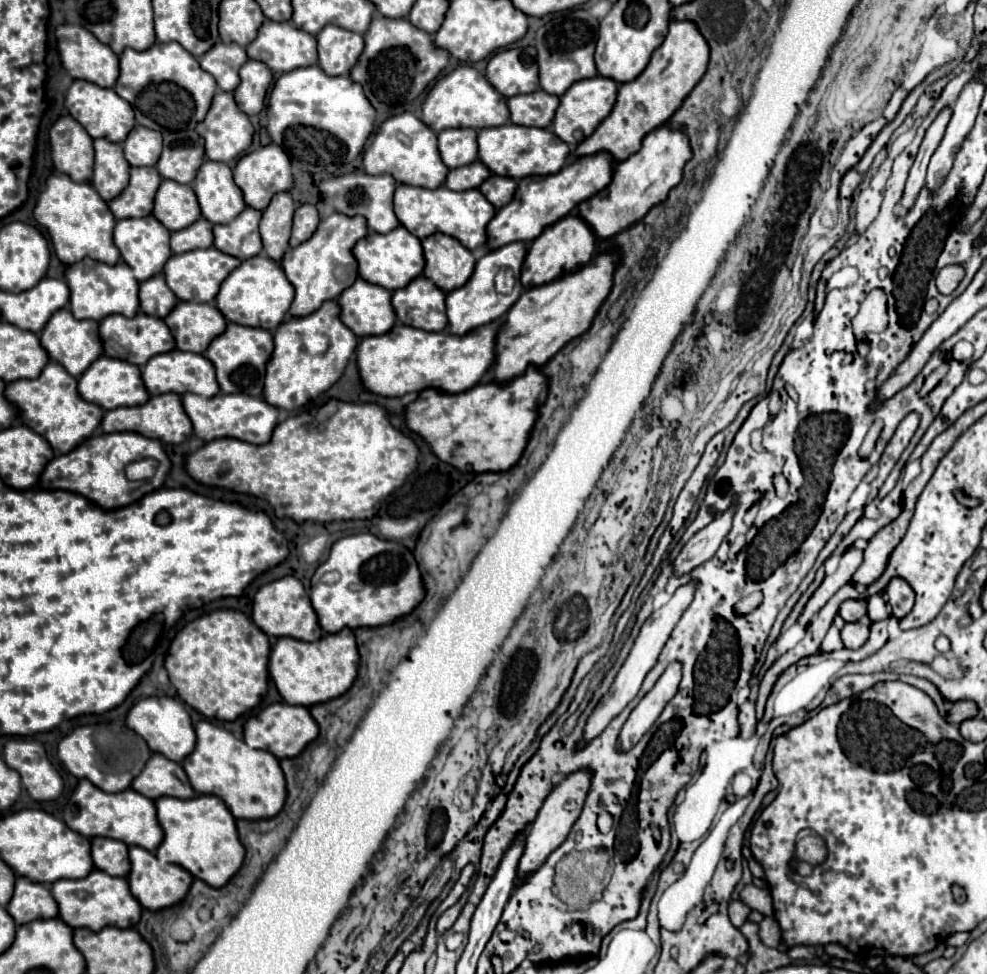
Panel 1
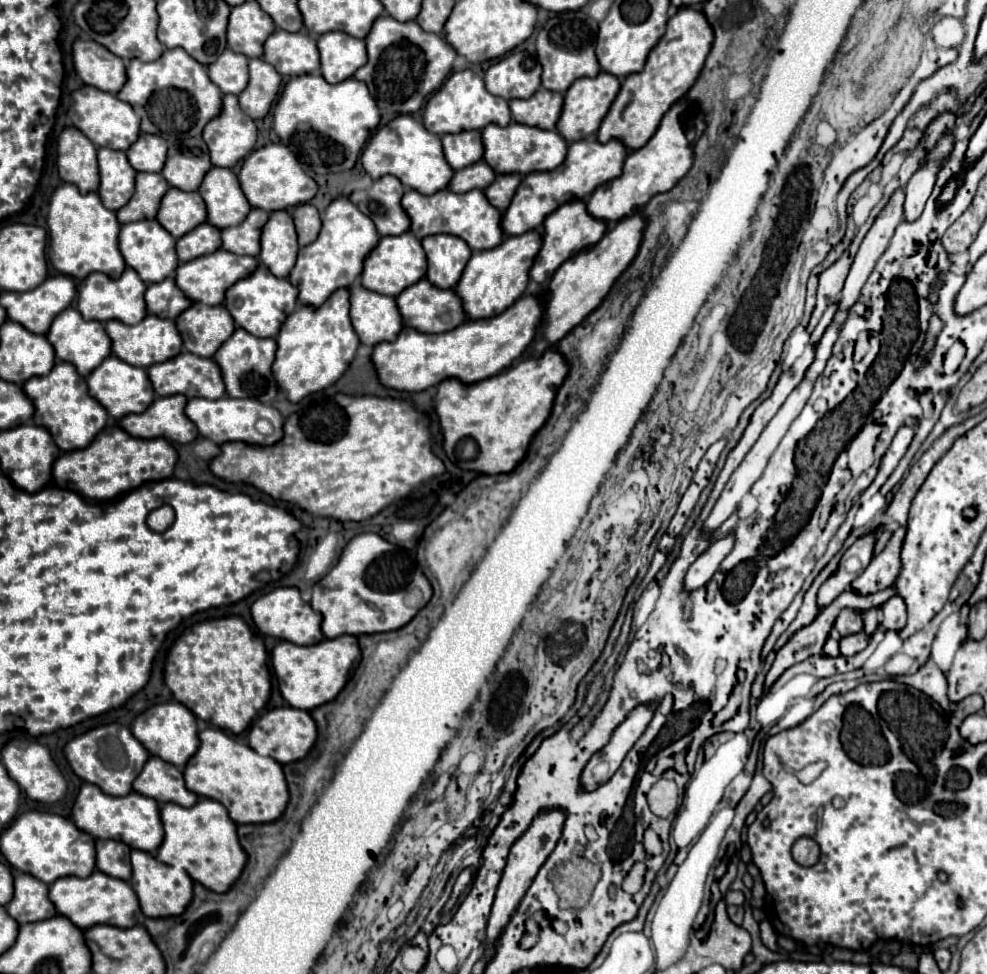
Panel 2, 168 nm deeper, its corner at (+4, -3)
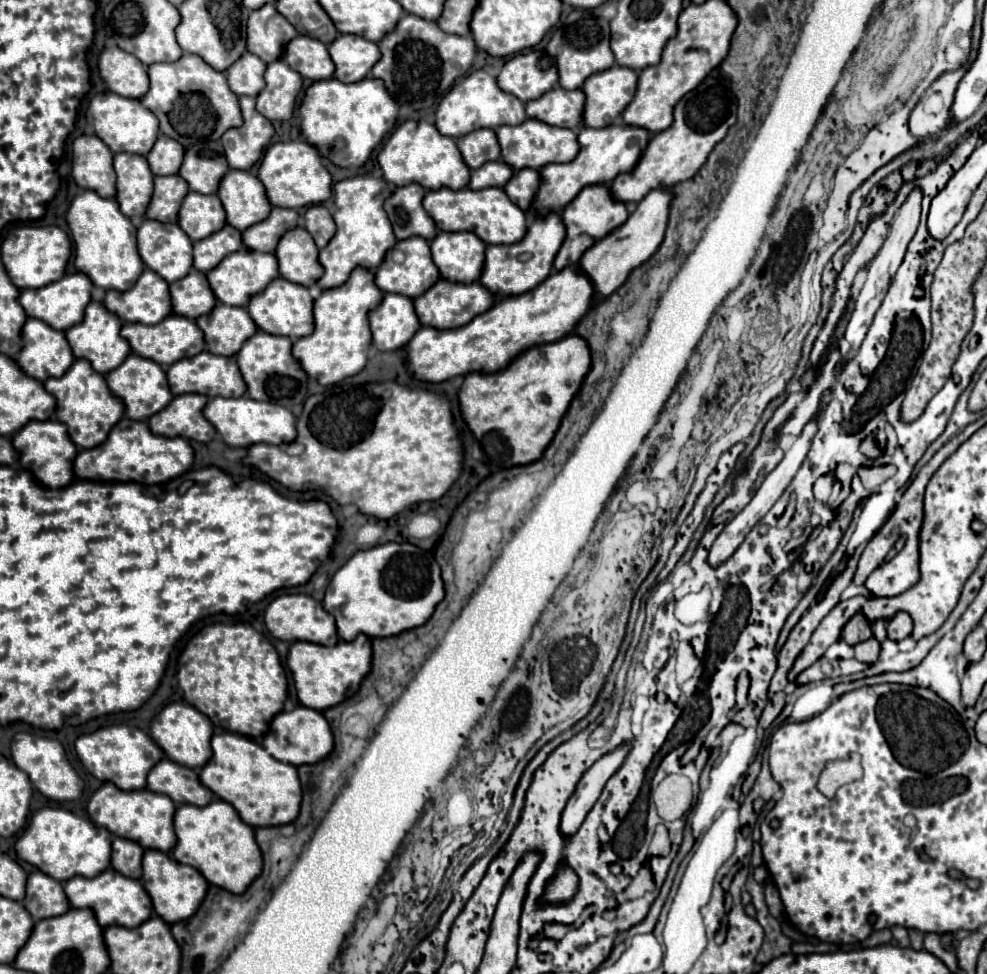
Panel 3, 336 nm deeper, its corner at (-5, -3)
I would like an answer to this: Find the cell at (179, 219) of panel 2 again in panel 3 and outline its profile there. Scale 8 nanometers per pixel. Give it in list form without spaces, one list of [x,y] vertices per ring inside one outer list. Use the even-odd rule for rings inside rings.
[[[188,192],[180,206],[178,224],[190,236],[190,240],[200,240],[220,230],[220,226],[226,224],[224,218],[226,214],[216,194],[206,196],[198,192]]]

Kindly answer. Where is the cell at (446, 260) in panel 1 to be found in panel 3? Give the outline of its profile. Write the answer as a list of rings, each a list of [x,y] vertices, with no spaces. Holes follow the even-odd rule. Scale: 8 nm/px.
[[[438,232],[430,242],[440,276],[450,282],[472,284],[480,278],[486,244],[472,232]]]

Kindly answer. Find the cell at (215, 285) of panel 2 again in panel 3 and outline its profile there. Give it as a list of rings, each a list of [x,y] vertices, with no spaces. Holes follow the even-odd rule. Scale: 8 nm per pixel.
[[[246,248],[228,254],[216,268],[206,272],[208,284],[214,292],[214,296],[228,306],[246,306],[252,294],[262,292],[270,280],[278,276],[278,260],[274,254],[264,254],[264,252],[250,252]]]

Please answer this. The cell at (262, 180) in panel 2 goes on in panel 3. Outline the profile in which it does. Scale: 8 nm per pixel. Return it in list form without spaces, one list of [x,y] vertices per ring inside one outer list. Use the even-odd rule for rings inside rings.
[[[276,142],[266,148],[258,168],[258,178],[266,188],[272,206],[302,208],[328,200],[332,196],[332,178],[320,162],[320,154],[306,142]]]

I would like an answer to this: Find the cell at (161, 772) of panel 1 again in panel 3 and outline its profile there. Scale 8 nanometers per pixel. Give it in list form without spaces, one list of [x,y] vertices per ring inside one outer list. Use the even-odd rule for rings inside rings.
[[[162,758],[148,774],[148,790],[170,796],[176,804],[206,806],[214,796],[198,780],[192,768],[180,766],[168,758]]]

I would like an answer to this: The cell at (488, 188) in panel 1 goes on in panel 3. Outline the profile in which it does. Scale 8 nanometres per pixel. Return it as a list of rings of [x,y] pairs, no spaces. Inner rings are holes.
[[[524,168],[524,170],[518,170],[514,172],[514,176],[508,180],[508,184],[504,186],[504,192],[508,194],[508,198],[524,212],[530,210],[530,204],[532,204],[532,198],[538,190],[538,184],[540,184],[540,174],[538,170],[532,170],[532,168]]]

